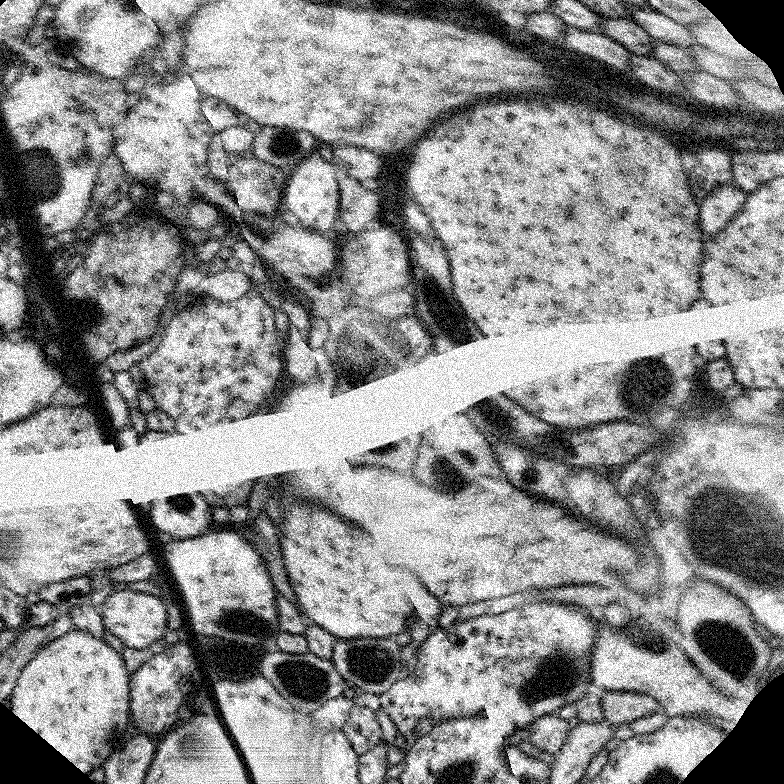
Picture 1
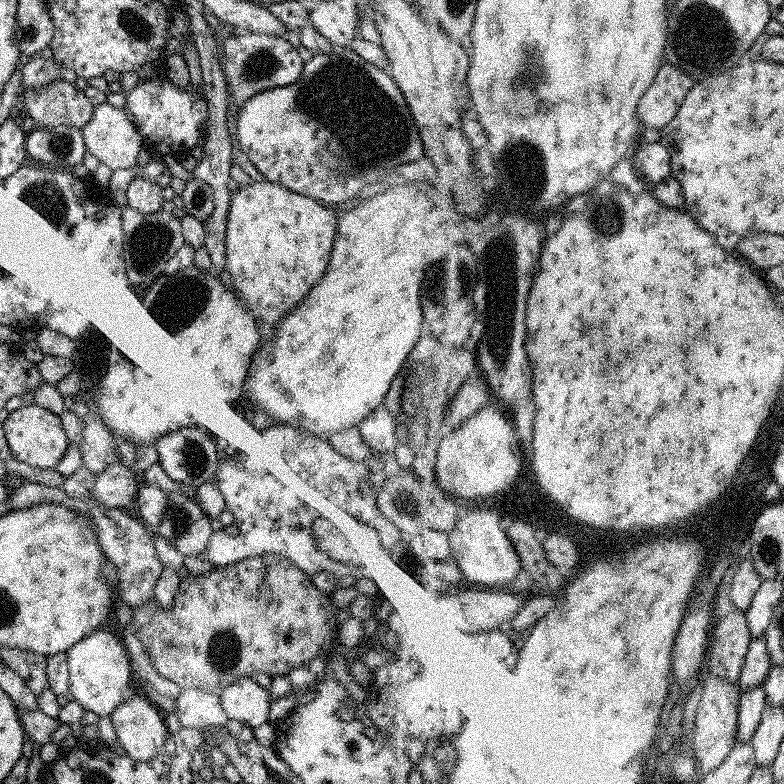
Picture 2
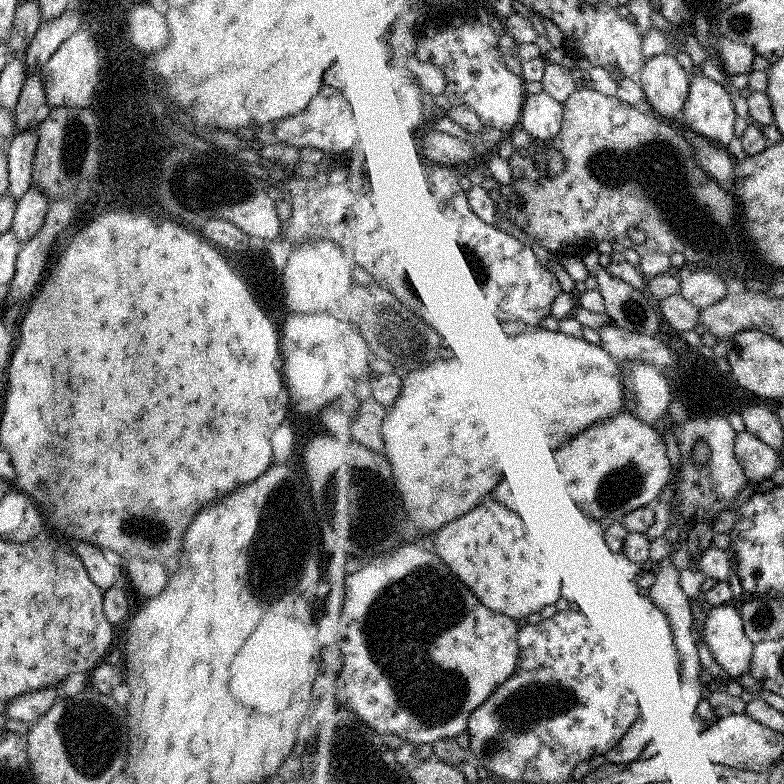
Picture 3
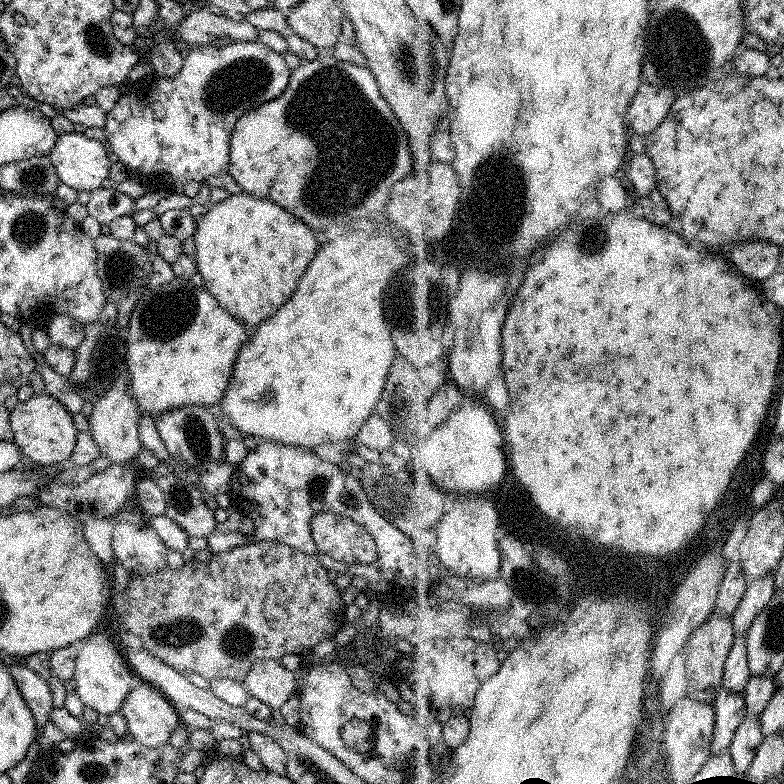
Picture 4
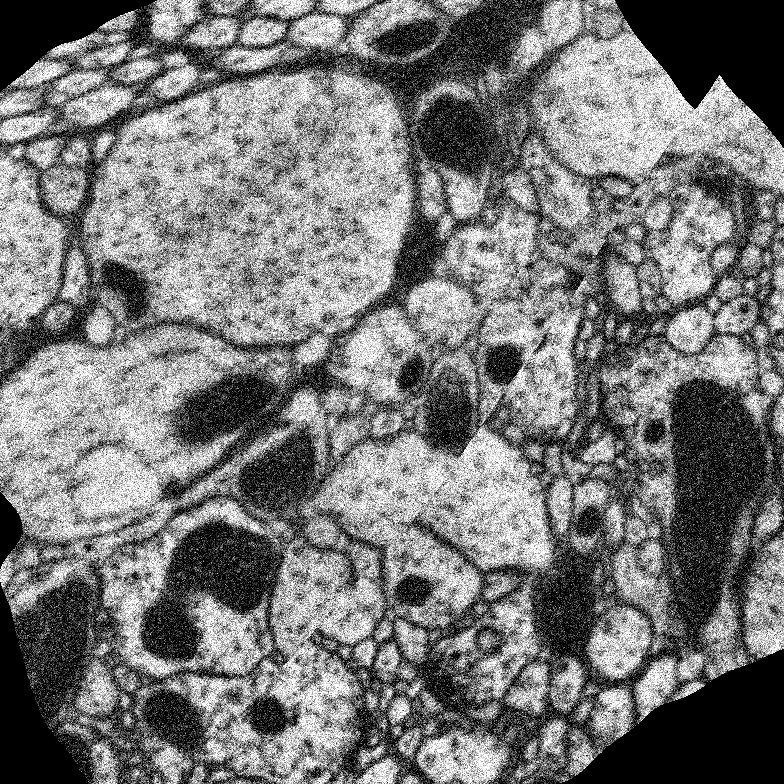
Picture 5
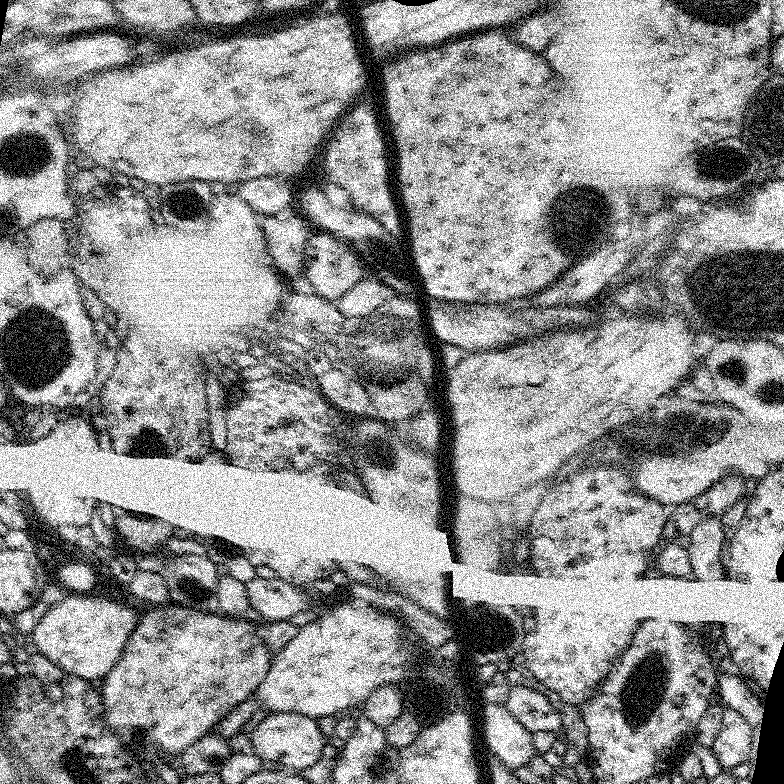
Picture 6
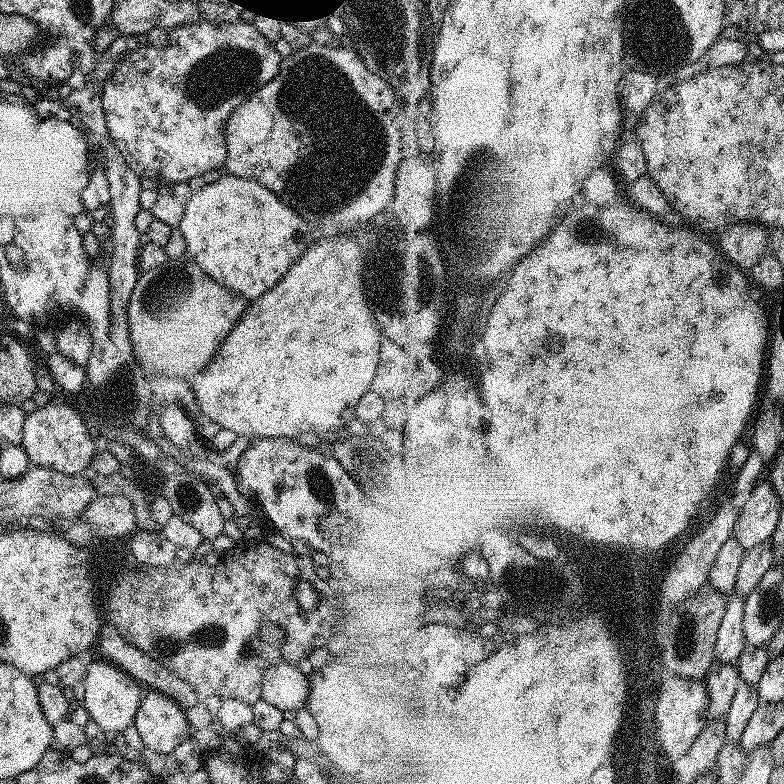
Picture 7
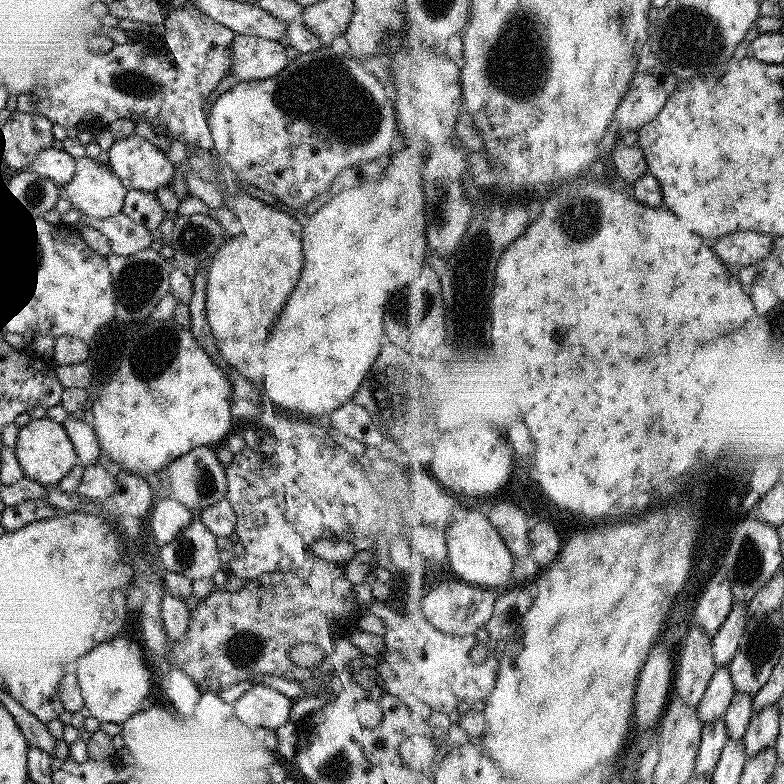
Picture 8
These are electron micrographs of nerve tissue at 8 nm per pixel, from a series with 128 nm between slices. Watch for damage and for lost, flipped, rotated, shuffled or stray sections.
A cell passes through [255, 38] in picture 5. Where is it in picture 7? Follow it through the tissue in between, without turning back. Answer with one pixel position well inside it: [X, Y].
[762, 518]

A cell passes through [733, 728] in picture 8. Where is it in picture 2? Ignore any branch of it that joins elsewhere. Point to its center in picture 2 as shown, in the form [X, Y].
[783, 680]

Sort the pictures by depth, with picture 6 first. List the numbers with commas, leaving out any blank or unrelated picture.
6, 1, 8, 2, 4, 7, 3, 5

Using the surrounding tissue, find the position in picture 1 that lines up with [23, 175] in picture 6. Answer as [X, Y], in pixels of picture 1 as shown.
[119, 18]

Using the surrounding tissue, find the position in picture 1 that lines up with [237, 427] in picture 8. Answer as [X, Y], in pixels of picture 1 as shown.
[251, 520]

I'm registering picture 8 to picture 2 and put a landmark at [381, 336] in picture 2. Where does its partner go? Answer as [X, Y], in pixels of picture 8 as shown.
[349, 344]

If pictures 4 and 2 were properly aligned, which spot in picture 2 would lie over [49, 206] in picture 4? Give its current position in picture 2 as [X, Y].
[75, 178]

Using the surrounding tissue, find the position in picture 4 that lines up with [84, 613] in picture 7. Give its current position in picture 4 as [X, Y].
[74, 602]

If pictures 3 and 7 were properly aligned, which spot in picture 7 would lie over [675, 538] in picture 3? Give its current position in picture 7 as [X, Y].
[124, 234]

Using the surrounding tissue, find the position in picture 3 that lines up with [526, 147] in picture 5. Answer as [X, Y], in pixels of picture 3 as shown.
[242, 131]

